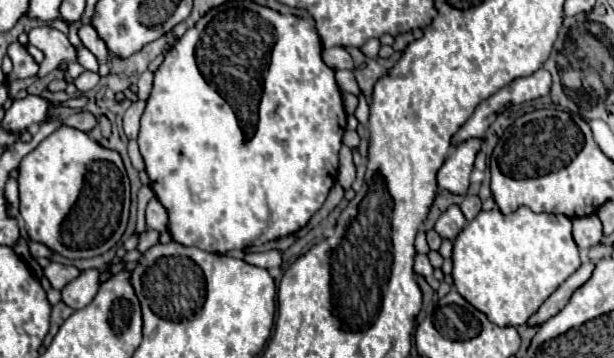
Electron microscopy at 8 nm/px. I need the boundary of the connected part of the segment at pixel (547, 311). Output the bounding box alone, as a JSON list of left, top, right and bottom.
[528,263,594,325]

